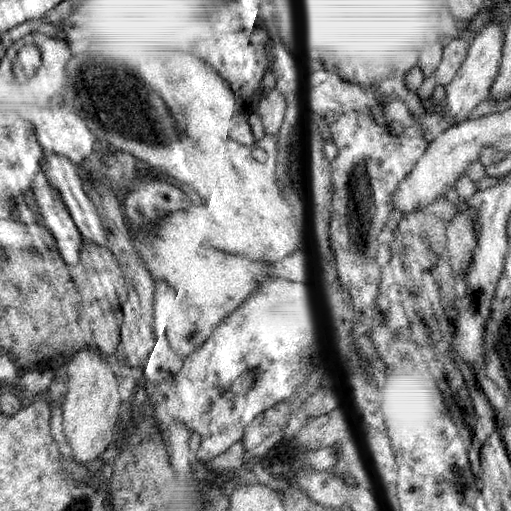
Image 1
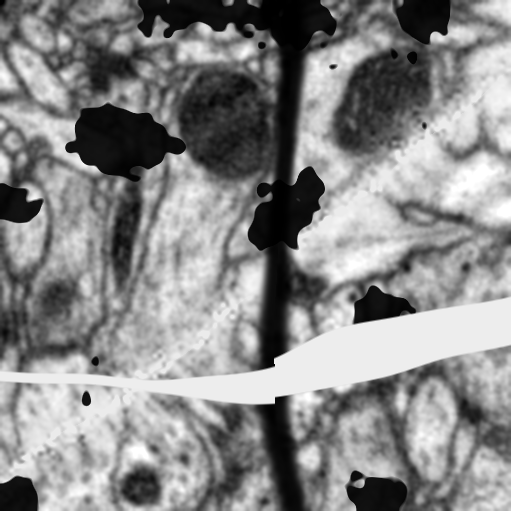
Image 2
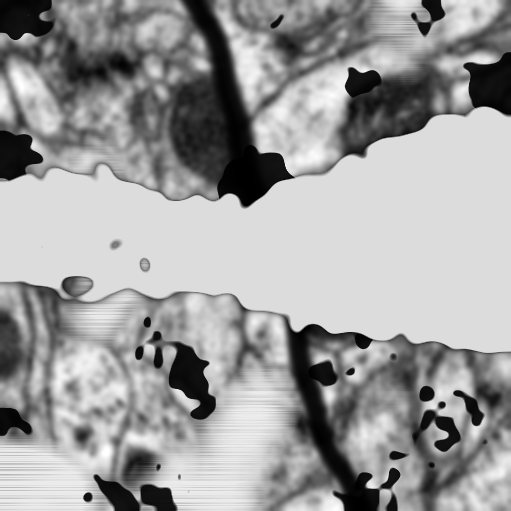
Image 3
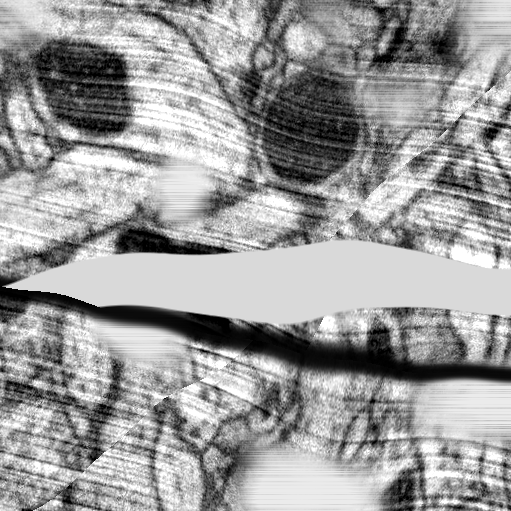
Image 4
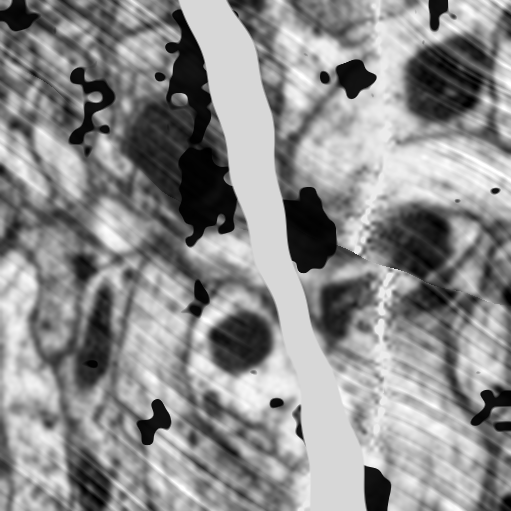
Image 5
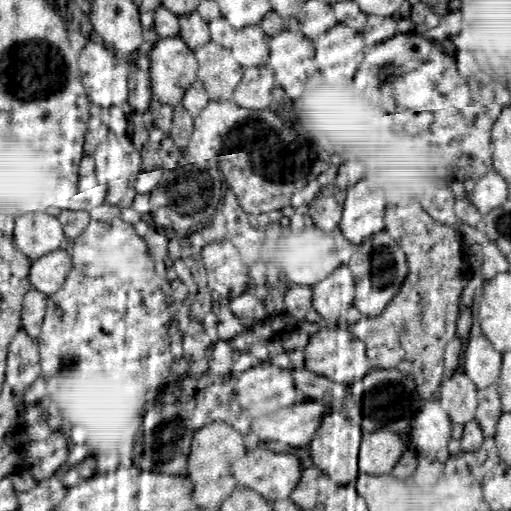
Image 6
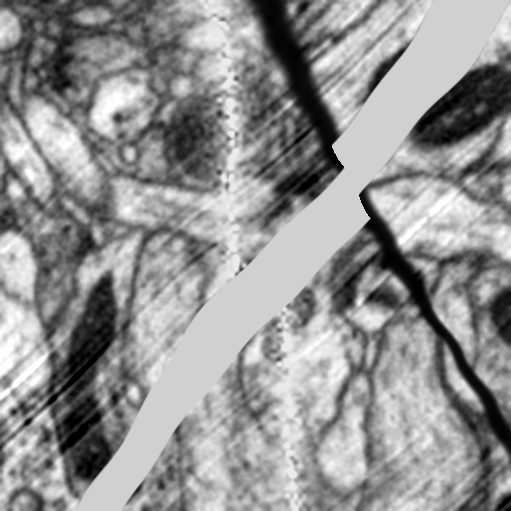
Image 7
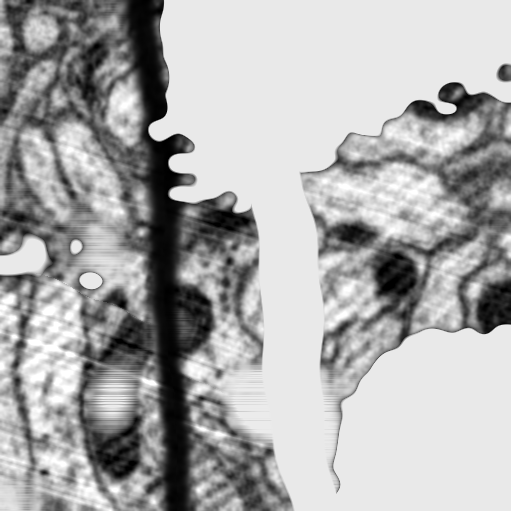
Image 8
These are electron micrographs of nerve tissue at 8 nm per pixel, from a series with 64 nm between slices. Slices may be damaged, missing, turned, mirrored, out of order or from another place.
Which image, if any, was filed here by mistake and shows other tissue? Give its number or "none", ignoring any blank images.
6

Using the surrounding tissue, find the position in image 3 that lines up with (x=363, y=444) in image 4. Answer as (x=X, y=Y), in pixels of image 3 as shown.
(x=173, y=404)

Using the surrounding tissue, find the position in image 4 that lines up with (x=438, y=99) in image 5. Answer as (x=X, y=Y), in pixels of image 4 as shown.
(x=90, y=105)

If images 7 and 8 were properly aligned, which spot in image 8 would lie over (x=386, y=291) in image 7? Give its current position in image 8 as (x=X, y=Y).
(x=340, y=298)

